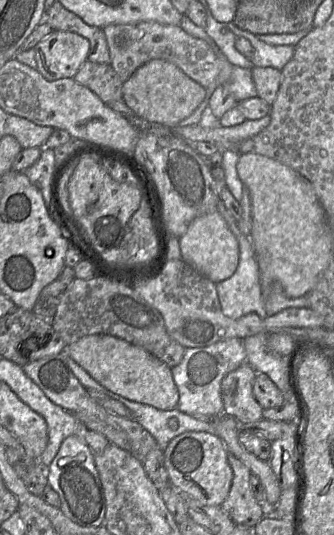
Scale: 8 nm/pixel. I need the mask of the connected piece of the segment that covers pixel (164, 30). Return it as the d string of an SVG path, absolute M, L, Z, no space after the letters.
M143 21L108 25L103 28L103 32L110 53L110 65L122 82L127 81L140 66L153 59L173 63L204 88L213 83L219 73L217 56L208 43L189 35L180 26Z

